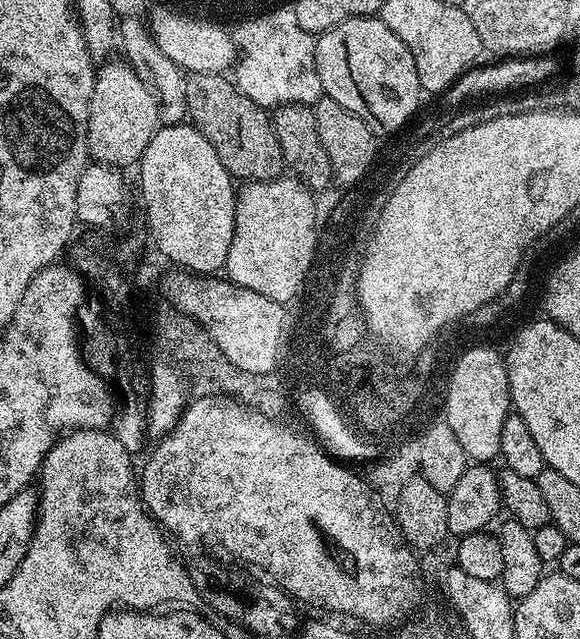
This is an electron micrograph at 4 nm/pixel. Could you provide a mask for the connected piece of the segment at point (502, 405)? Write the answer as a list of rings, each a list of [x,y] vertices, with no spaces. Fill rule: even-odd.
[[[476,347],[463,361],[454,367],[444,397],[443,419],[454,430],[462,450],[466,450],[469,461],[492,462],[500,454],[502,446],[502,422],[506,422],[510,411],[508,395],[508,366],[505,357],[495,348]]]

